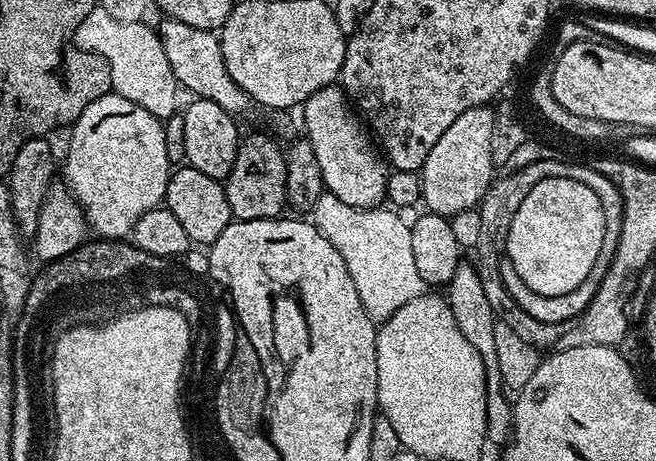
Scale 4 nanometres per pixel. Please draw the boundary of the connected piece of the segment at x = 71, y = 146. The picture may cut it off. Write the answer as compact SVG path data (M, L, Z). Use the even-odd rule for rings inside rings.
M109 94L90 102L90 106L86 106L75 124L71 125L70 132L72 137L68 140L68 157L62 160L63 183L84 212L87 227L91 231L93 228L96 231L93 233L100 238L123 240L131 237L140 216L164 204L170 161L166 154L161 117L152 116L150 110L142 110L142 106L130 102L130 98Z

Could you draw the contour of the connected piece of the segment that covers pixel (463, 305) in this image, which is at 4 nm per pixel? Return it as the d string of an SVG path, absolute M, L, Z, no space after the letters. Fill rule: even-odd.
M461 262L458 270L454 270L454 278L446 285L446 299L454 314L454 322L458 322L458 330L462 330L466 342L478 350L486 370L486 434L487 443L507 445L512 438L512 406L513 401L504 387L502 370L498 370L498 350L494 350L494 326L498 316L492 307L494 301L488 290L482 286L480 273L472 262ZM508 396L509 400L508 400Z

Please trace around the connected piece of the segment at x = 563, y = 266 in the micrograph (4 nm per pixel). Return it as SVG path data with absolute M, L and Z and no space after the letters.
M546 178L530 190L510 222L507 263L518 270L518 278L529 293L570 294L570 290L589 283L595 273L607 225L606 210L602 210L602 202L590 186L574 182L574 178Z

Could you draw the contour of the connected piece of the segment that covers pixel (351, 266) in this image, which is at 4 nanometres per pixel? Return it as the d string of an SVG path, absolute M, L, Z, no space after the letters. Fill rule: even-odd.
M325 191L310 210L311 224L324 235L330 246L334 246L334 250L338 250L338 254L342 254L346 270L350 270L350 278L354 278L354 290L358 290L358 298L362 298L362 306L373 322L389 320L396 310L402 310L402 306L406 306L406 302L414 302L414 298L423 296L426 292L422 274L418 274L418 266L414 263L409 221L404 221L400 216L403 215L399 211L388 206L350 206L330 191Z

